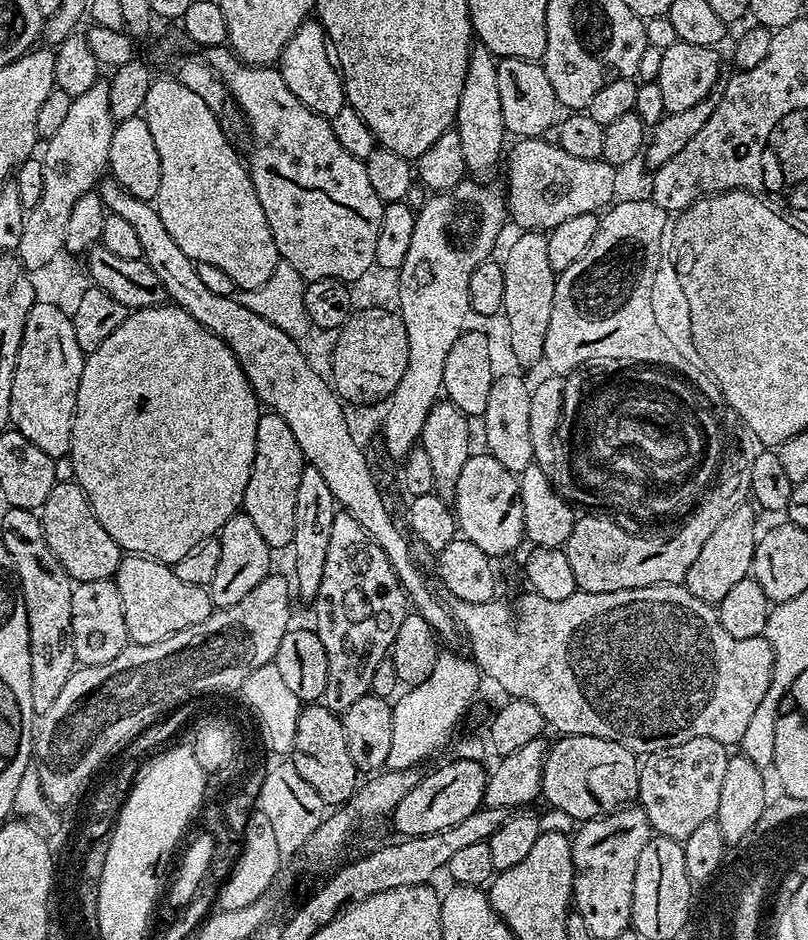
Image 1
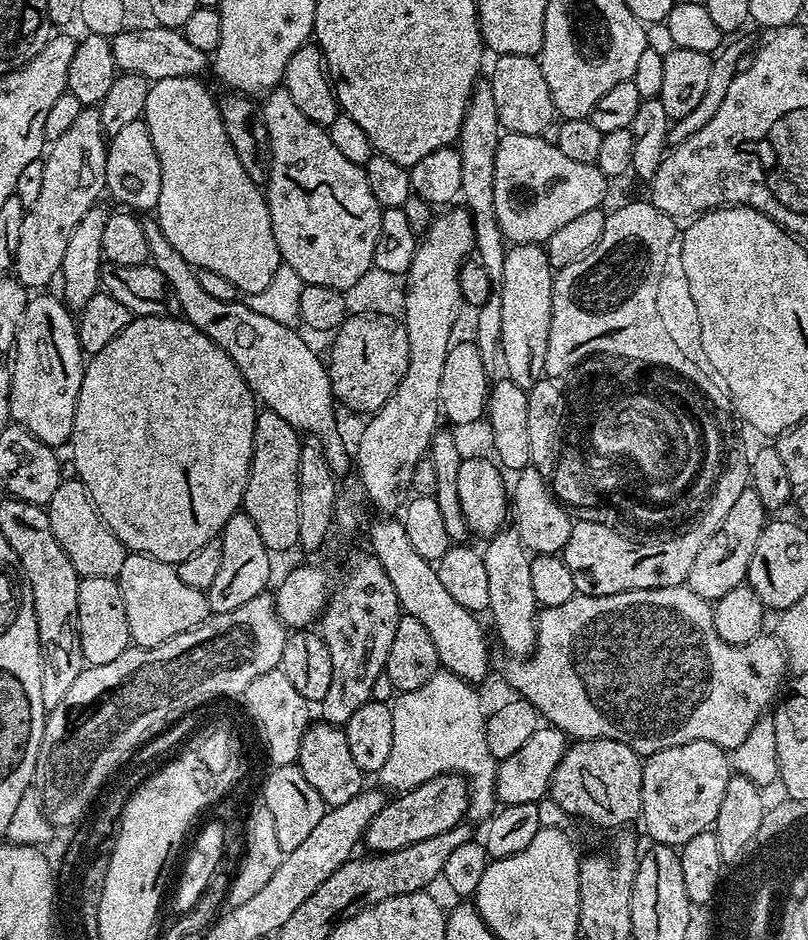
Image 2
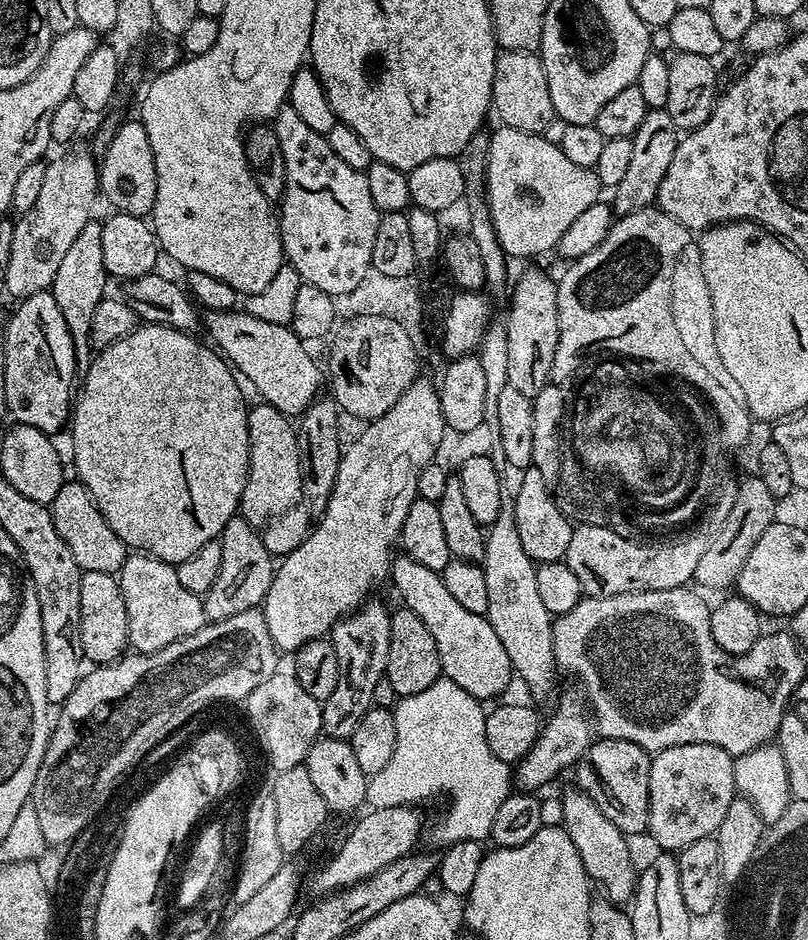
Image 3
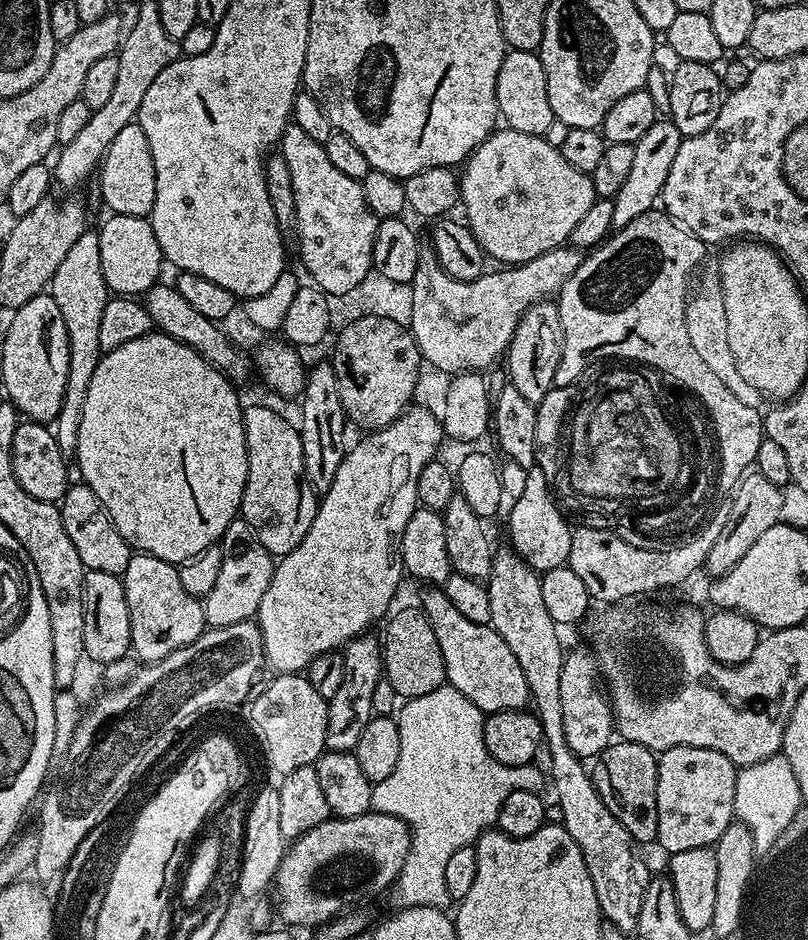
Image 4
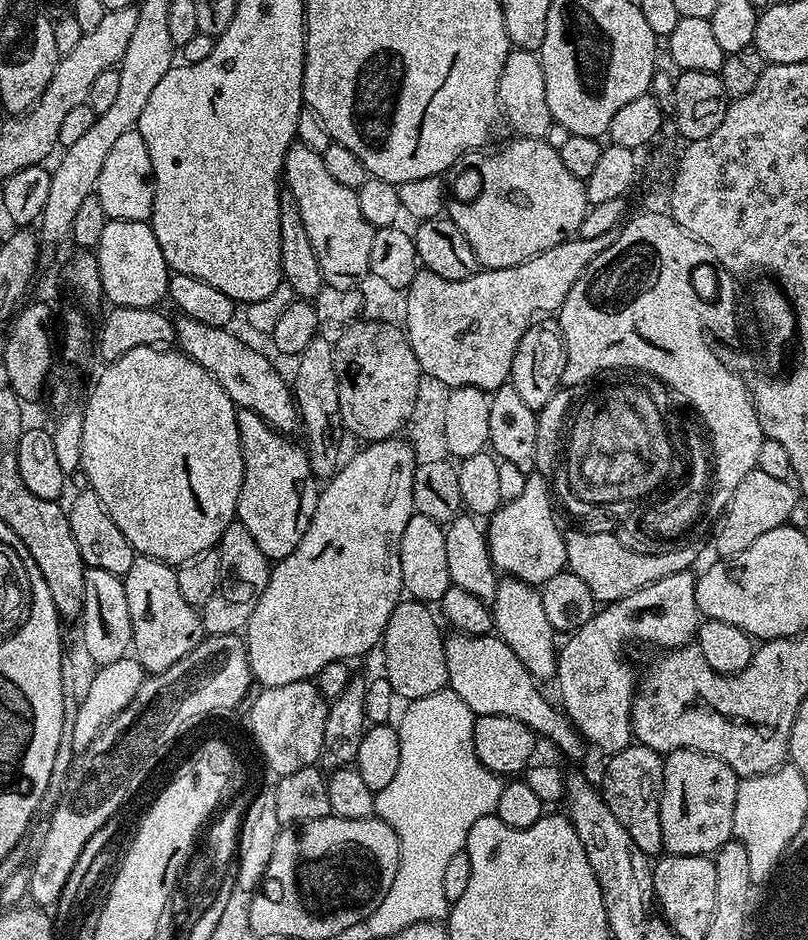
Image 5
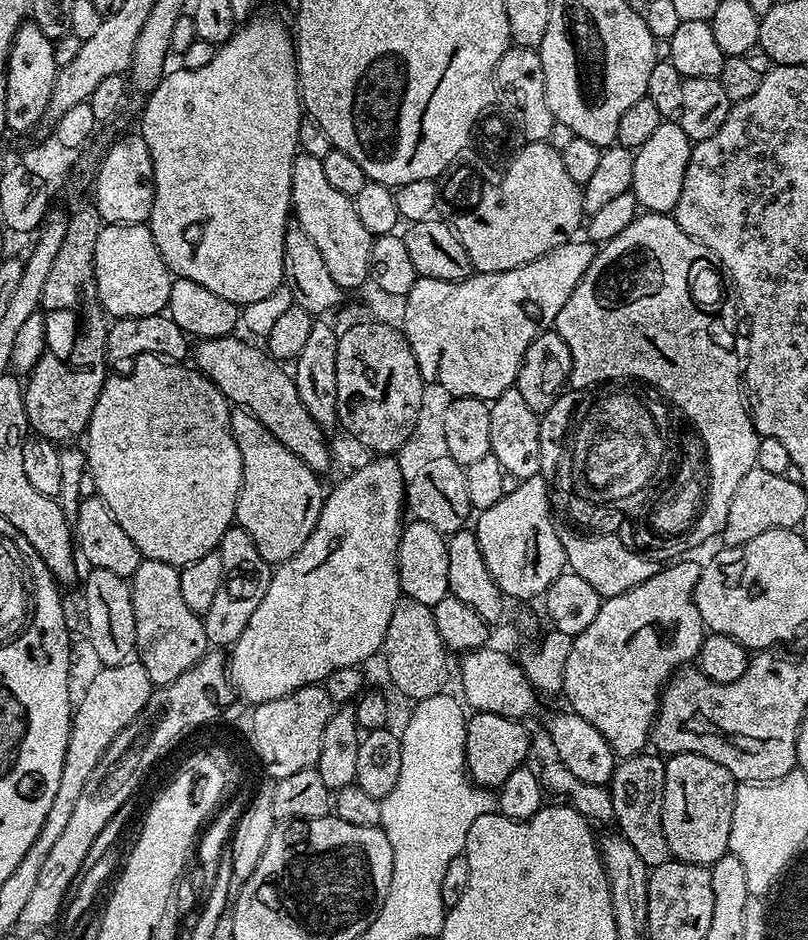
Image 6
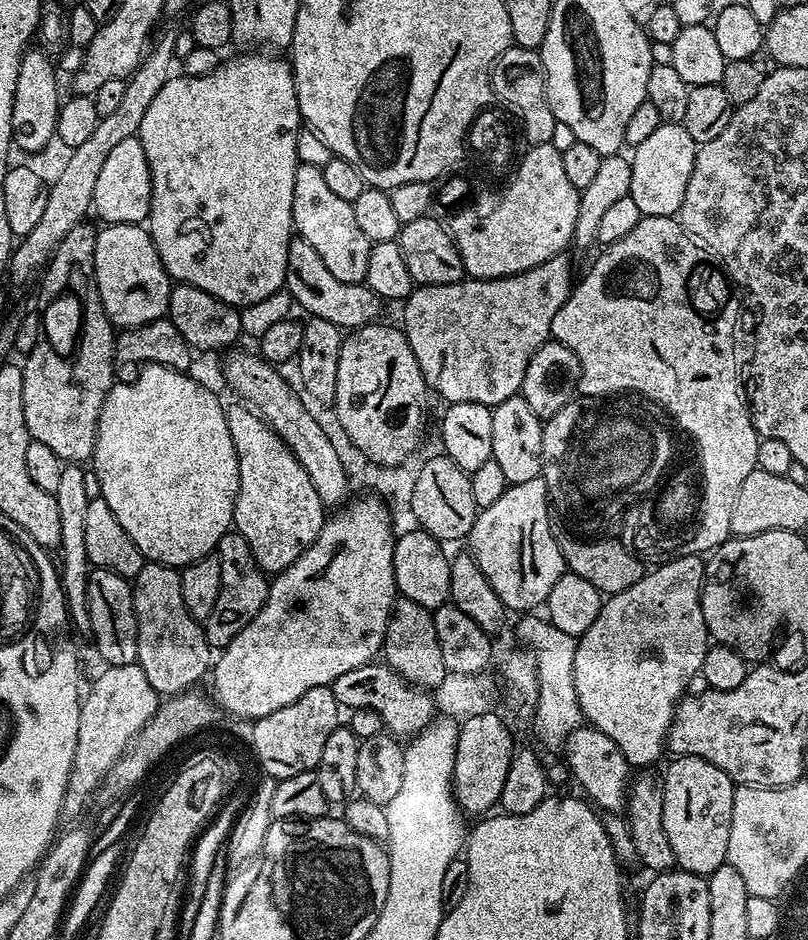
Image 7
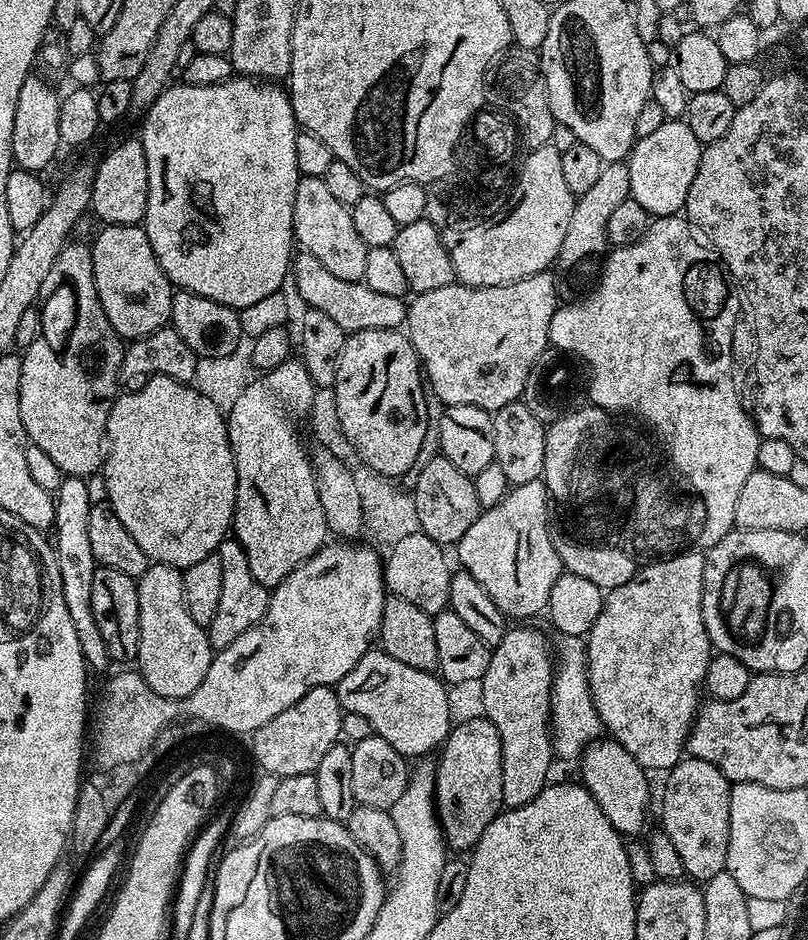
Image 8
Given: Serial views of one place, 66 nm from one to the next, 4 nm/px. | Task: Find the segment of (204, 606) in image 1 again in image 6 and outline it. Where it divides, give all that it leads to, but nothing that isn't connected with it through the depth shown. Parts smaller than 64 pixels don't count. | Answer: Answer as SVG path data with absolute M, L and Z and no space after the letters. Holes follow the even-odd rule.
M141 559L138 570L130 577L130 587L132 589L132 601L134 602L135 655L142 666L146 668L153 685L163 686L174 682L174 678L178 678L178 674L190 670L190 666L198 663L210 648L203 619L196 616L194 610L190 610L190 606L186 606L186 602L182 598L180 569L166 562Z

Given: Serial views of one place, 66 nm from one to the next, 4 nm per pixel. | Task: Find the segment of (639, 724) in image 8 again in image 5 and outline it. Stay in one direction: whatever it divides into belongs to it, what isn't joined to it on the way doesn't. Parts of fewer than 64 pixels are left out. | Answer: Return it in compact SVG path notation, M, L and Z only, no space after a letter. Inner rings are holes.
M691 571L679 572L678 574L670 574L670 578L662 578L653 584L647 584L645 588L639 588L634 594L630 594L621 600L611 601L607 606L601 607L595 616L590 618L590 622L586 622L586 626L582 626L577 632L571 633L567 637L568 640L559 645L558 655L556 657L556 674L554 677L554 684L560 687L560 700L562 711L565 716L571 720L577 730L580 731L581 736L589 745L592 744L598 751L604 752L603 754L611 754L614 752L621 752L623 748L627 748L629 744L633 743L634 737L632 735L632 697L636 695L636 685L638 683L637 673L632 673L630 665L624 661L624 643L627 640L645 640L648 644L657 644L657 649L671 650L674 648L682 648L685 644L689 643L695 637L697 627L702 617L699 608L696 607L696 576Z

